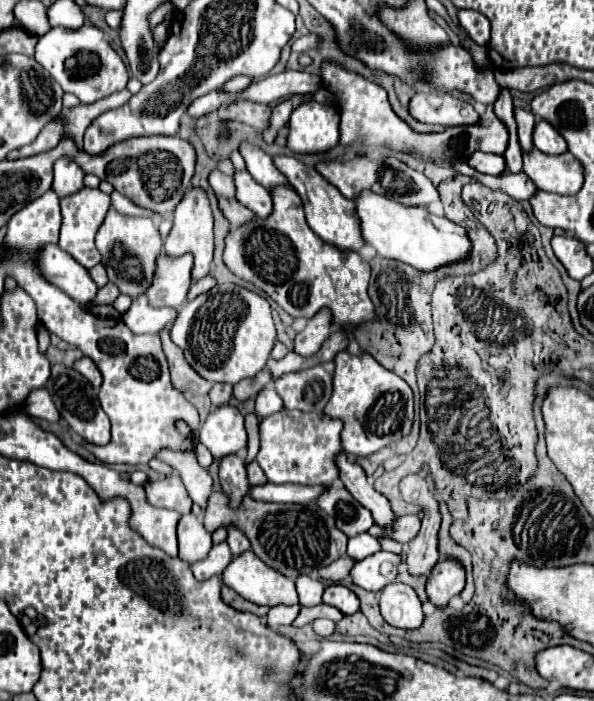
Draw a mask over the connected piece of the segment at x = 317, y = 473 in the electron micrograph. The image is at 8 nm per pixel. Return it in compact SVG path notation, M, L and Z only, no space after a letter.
M279 411L261 421L261 449L257 463L271 483L301 483L301 485L331 485L339 479L335 455L341 451L339 419L329 419L323 413Z

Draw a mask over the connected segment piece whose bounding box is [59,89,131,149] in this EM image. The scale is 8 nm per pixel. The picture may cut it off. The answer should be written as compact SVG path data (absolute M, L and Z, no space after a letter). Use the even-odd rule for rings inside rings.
M123 89L121 93L113 93L93 105L77 105L71 109L63 109L61 117L59 117L59 119L63 119L63 123L67 127L63 137L73 139L77 149L83 149L83 133L91 125L91 121L109 109L117 109L117 107L125 105L129 101L129 97L131 97L131 93L127 89Z

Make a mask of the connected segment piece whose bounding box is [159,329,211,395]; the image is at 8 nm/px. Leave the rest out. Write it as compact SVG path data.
M163 329L161 333L161 341L163 341L163 351L167 355L169 361L169 369L171 369L171 381L179 391L191 391L195 395L207 395L211 389L211 383L205 381L201 375L197 375L189 363L185 361L181 349L177 349L177 345L173 345L173 341L169 339L169 331Z

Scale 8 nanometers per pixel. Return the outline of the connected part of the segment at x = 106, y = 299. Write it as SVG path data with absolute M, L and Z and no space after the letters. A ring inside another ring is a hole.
M107 283L103 289L99 289L95 301L91 305L97 305L97 303L113 303L115 299L119 297L119 289L113 285L113 283Z

